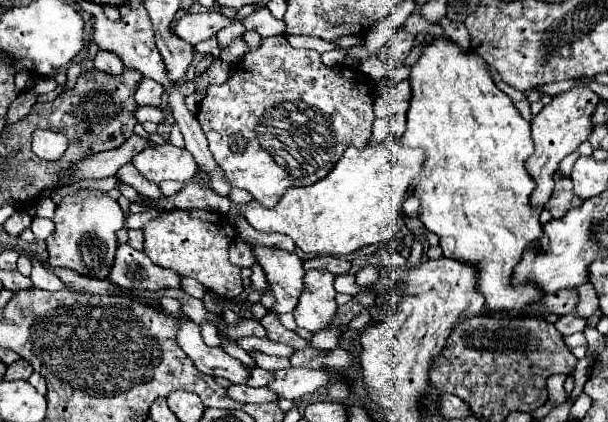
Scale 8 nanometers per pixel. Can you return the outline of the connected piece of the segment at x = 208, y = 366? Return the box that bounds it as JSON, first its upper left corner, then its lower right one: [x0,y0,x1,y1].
[175,320,249,384]

